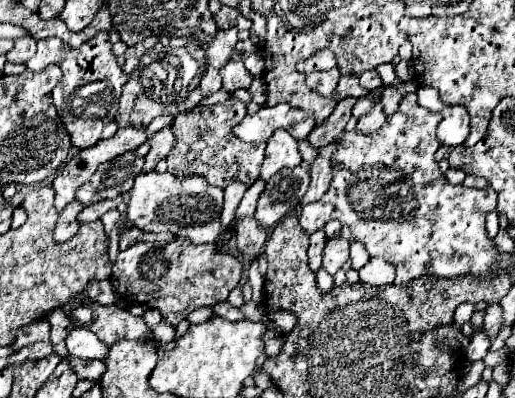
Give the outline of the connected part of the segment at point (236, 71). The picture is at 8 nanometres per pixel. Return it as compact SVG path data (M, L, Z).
M233 60L221 68L221 78L223 78L225 90L249 88L251 82L253 82L253 76L245 70L243 62L233 62Z

